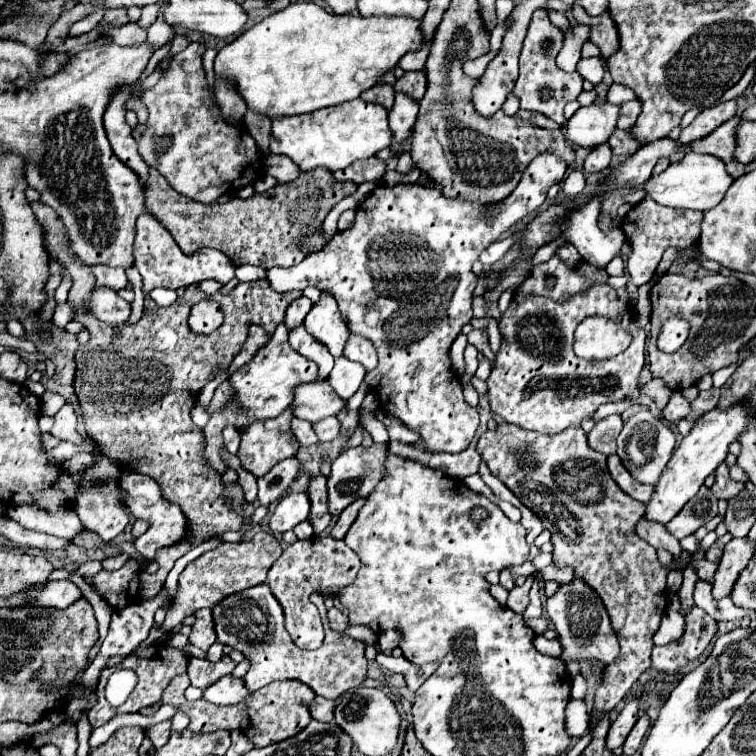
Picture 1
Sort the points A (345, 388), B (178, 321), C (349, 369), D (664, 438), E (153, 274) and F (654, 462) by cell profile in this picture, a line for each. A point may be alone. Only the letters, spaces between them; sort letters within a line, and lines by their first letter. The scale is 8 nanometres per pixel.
A C
B
D F
E

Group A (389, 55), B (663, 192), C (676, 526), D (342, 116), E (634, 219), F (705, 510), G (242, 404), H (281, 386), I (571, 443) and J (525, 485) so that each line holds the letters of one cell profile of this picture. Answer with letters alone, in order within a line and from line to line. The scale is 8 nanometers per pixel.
A
B
C F
D
E
G H
I J

